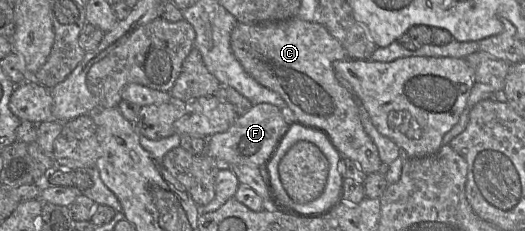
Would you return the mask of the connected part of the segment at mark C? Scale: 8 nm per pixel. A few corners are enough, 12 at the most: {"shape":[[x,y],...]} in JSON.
{"shape":[[298,18],[237,23],[230,46],[282,97],[291,123],[324,132],[384,175],[334,62],[345,49]]}

